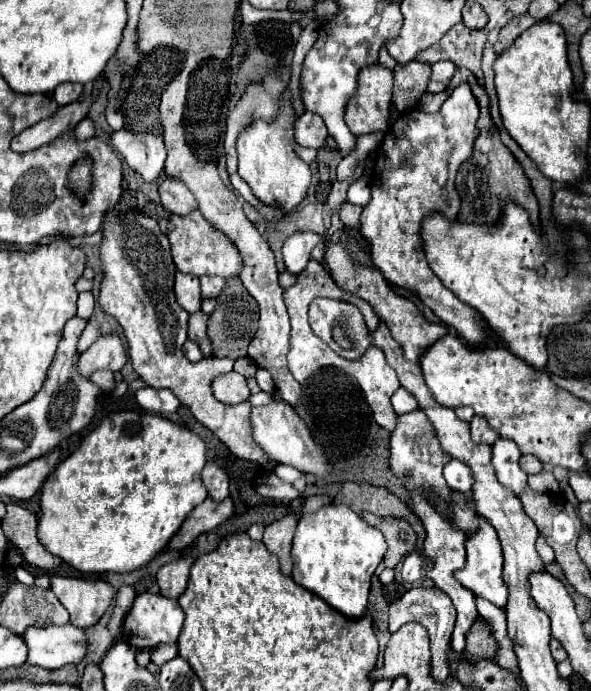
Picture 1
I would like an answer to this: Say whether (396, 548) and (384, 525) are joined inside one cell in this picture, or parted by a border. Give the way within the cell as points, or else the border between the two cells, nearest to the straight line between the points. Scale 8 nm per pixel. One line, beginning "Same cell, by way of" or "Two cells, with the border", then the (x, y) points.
Same cell, by way of (393, 536)

